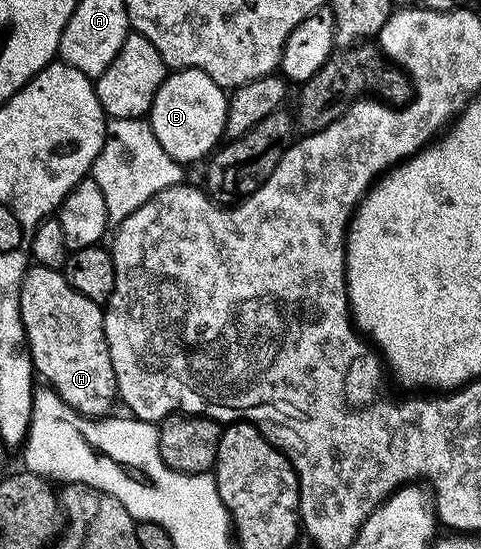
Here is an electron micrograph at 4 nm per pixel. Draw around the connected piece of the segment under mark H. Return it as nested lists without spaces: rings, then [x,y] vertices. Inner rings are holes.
[[[32,265],[20,286],[20,312],[37,376],[78,414],[90,419],[107,416],[118,396],[104,328],[105,308],[82,297],[60,271]]]

